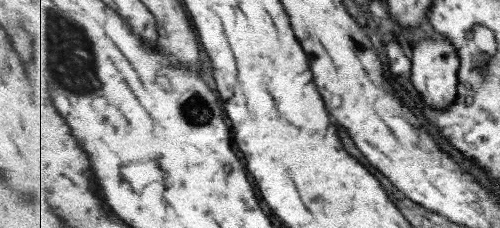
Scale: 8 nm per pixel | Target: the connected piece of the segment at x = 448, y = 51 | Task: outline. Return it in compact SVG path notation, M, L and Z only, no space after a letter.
M426 38L418 41L412 50L412 83L424 101L436 109L446 109L454 104L458 96L460 83L459 71L462 59L456 45L450 39Z

